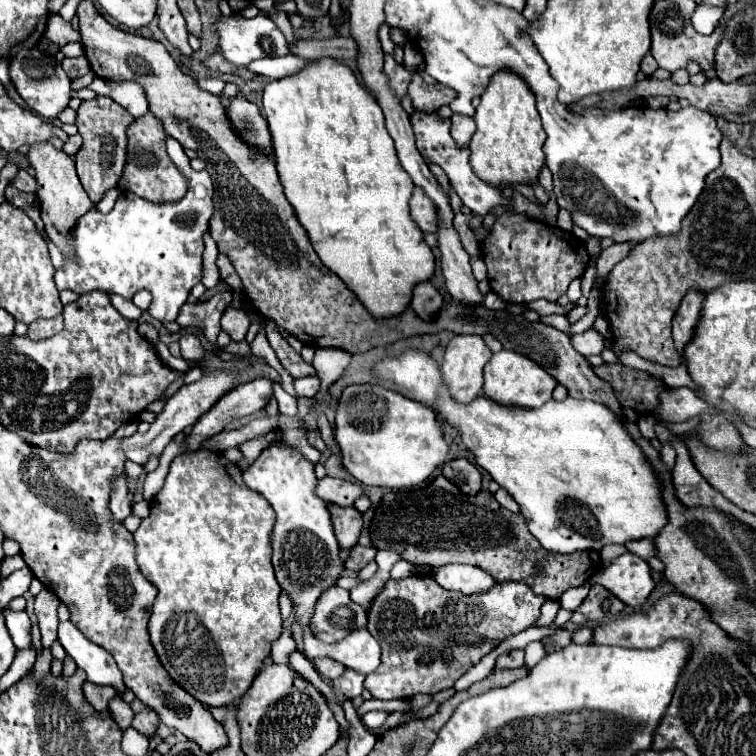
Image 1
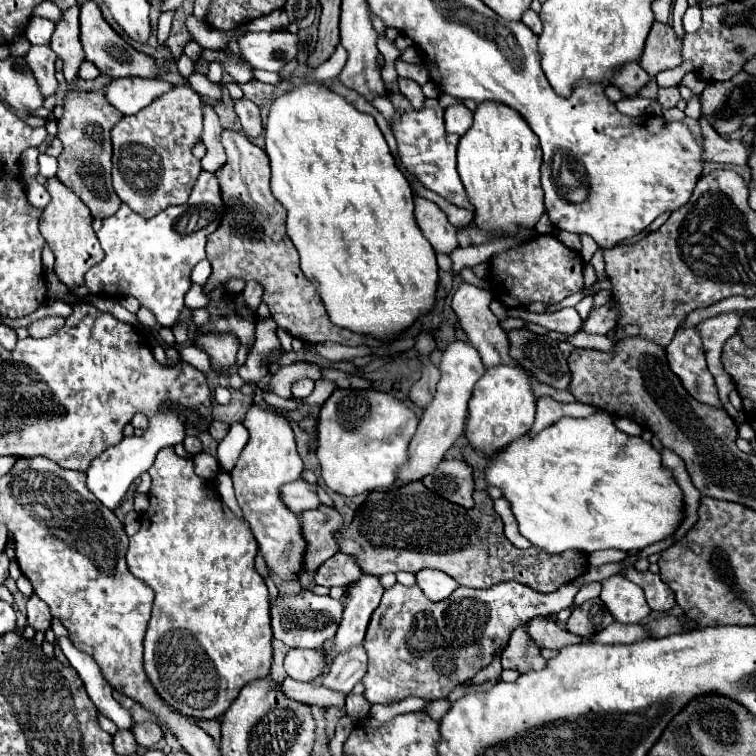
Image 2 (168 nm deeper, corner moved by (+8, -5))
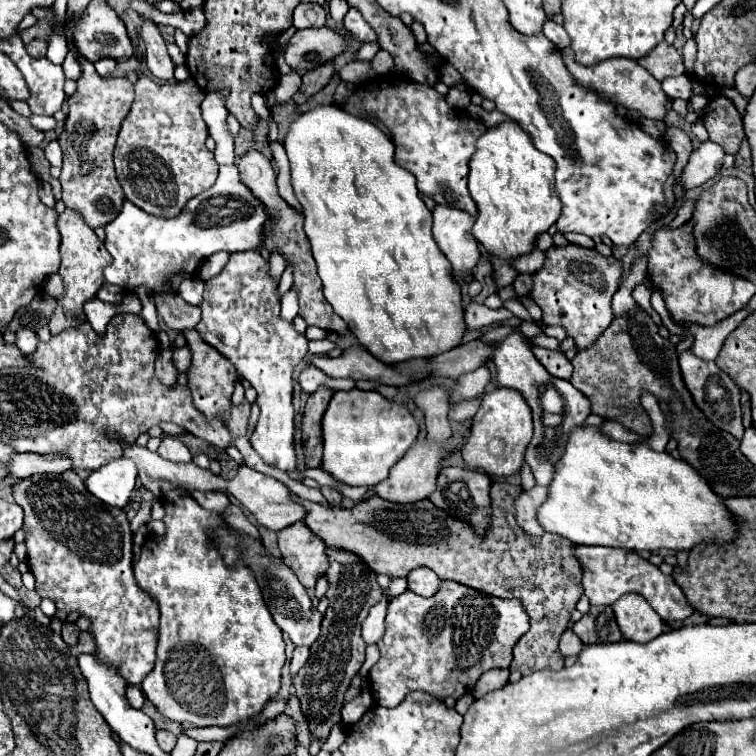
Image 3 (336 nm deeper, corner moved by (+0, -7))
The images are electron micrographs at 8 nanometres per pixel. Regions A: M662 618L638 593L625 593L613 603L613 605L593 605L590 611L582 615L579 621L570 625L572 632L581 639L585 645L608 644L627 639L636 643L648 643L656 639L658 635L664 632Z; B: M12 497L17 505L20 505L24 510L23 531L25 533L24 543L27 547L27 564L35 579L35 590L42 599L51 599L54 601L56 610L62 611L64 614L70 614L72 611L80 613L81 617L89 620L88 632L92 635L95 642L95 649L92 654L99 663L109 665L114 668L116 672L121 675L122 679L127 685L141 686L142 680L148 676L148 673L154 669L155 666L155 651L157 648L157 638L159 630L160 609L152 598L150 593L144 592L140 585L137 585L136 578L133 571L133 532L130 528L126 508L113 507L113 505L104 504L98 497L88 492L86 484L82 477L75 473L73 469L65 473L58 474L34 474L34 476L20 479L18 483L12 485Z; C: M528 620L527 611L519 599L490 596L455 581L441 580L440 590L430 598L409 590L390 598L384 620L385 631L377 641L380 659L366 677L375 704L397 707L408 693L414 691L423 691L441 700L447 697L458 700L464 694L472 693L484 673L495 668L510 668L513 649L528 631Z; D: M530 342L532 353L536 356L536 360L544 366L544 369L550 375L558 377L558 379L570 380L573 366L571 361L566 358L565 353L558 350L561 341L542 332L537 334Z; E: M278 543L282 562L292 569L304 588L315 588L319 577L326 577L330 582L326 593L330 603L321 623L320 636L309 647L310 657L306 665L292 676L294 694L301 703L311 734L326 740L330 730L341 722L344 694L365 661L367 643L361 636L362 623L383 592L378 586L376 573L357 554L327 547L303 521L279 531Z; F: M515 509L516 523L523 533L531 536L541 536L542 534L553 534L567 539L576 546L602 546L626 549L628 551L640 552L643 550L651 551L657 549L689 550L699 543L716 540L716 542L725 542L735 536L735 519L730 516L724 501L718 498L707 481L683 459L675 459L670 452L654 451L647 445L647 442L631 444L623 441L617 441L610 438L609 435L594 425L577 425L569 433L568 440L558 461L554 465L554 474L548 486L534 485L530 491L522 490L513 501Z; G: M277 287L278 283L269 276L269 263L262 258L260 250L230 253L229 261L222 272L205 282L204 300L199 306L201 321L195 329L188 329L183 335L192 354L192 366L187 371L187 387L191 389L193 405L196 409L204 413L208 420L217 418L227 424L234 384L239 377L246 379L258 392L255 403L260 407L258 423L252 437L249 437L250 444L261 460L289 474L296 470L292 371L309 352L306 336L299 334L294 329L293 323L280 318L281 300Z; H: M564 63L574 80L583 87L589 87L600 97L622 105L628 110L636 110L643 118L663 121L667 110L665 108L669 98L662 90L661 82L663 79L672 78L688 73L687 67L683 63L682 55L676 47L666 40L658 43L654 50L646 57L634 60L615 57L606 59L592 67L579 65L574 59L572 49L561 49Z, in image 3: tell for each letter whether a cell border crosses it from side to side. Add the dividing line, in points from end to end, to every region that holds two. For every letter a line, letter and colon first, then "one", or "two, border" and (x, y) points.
A: two, border (611, 606), (616, 622), (623, 638)
B: one
C: one
D: two, border (531, 343), (533, 342), (551, 350), (557, 350)
E: two, border (327, 547), (328, 567), (323, 576)
F: two, border (547, 486), (545, 498), (536, 509), (535, 514), (536, 520), (545, 533)
G: two, border (195, 329), (208, 344), (221, 352), (233, 364), (239, 376)
H: two, border (637, 62), (649, 72), (660, 82)

